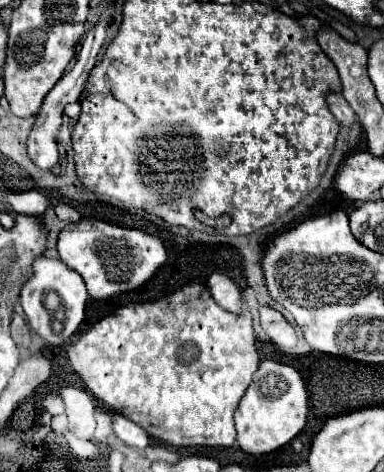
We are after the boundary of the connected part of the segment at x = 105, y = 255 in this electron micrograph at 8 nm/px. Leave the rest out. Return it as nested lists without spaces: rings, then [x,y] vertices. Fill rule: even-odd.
[[[83,219],[79,223],[65,225],[59,233],[57,251],[59,259],[83,277],[93,301],[111,299],[115,295],[145,287],[167,263],[165,245],[157,237],[99,219]]]

